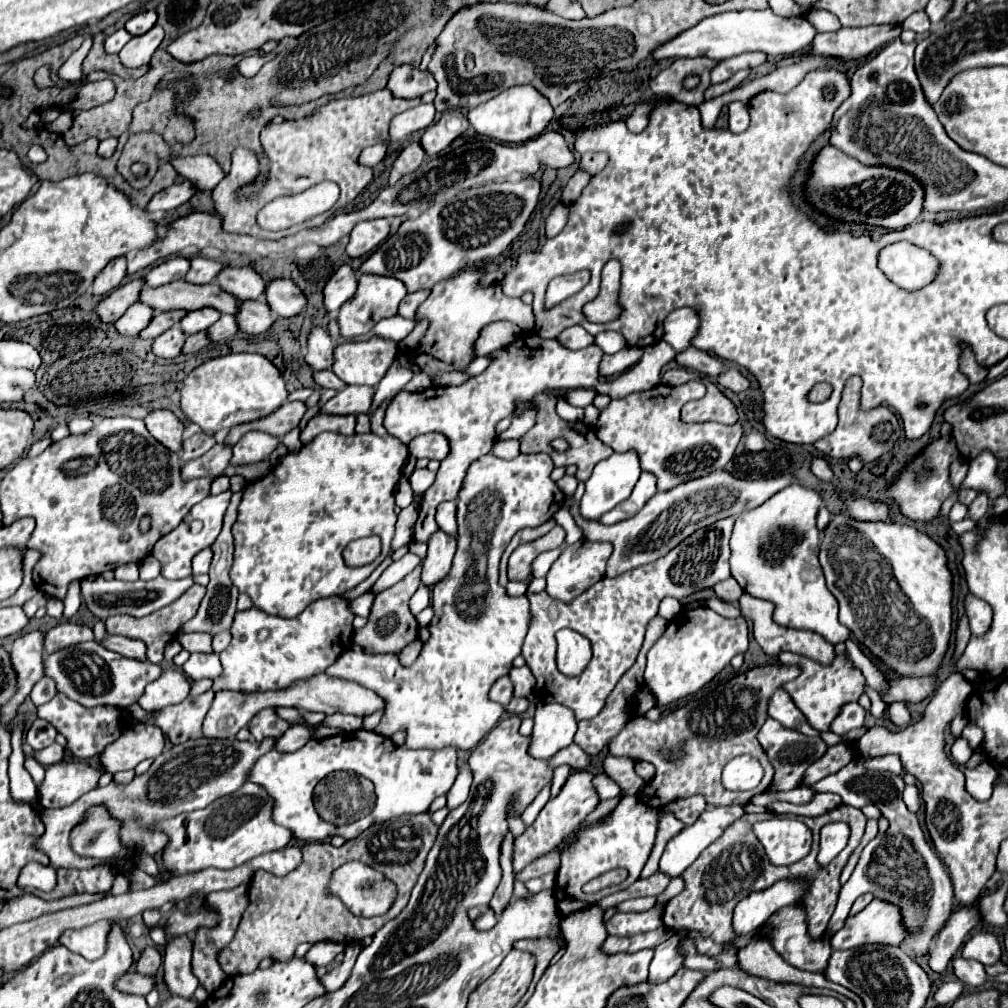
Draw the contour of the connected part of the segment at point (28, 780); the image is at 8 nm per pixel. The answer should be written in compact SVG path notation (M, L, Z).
M18 722L12 728L12 754L10 754L10 768L8 768L10 796L18 804L32 804L36 798L36 784L32 776L24 770L24 750L22 750L24 730L26 730L24 722Z

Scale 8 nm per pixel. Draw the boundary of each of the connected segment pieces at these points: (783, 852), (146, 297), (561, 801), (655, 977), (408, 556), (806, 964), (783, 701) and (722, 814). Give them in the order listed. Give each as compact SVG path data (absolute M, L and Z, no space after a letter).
M777 816L753 824L756 838L764 846L766 856L774 866L790 866L810 854L812 832L806 824L798 824L802 822L796 818Z
M176 280L158 288L142 288L140 302L150 306L154 312L168 310L196 310L212 306L224 314L236 314L236 298L220 290L218 284L210 282L204 286Z
M574 770L568 780L564 782L564 786L560 788L558 796L554 796L538 814L536 822L532 826L526 828L524 834L520 834L518 838L514 838L514 854L512 854L512 864L514 864L514 872L518 874L524 866L528 866L530 862L534 862L538 856L550 852L552 848L556 848L600 802L600 798L596 796L596 790L592 788L592 774L586 770Z
M670 936L666 942L662 942L654 952L654 960L650 964L650 976L648 980L652 982L660 982L660 980L668 980L668 976L672 976L678 968L682 968L682 958L676 952L678 946L678 936Z
M406 552L400 560L392 562L392 564L384 570L384 574L382 574L382 576L376 580L376 584L372 586L372 592L378 594L378 592L386 590L388 586L392 586L392 584L404 580L420 562L422 562L420 556L416 556L416 554L412 554L412 552Z
M792 904L786 906L782 910L778 910L768 924L774 928L770 932L770 942L774 944L775 950L788 962L790 965L811 972L822 972L828 964L828 960L832 954L829 935L825 933L821 940L814 940L808 936L808 928L806 928L806 912L802 906Z
M776 690L770 700L768 700L768 716L778 720L782 726L786 728L792 728L796 732L802 732L806 736L814 736L818 738L820 734L808 726L808 722L804 720L804 714L792 704L792 700L788 698L786 692L780 692Z
M744 806L706 808L693 825L684 827L667 843L660 858L660 870L672 878L680 876L742 814Z

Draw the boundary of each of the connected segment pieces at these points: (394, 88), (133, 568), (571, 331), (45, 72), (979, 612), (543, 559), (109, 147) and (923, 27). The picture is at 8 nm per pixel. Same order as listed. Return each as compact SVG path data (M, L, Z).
M402 64L396 66L388 76L386 90L390 90L394 98L414 100L430 90L436 90L436 80L430 70L420 70L412 64Z
M134 562L120 564L120 566L114 568L114 576L116 576L116 580L130 580L130 582L134 582L134 580L138 580L138 564L134 564Z
M582 326L566 328L558 336L558 340L563 346L570 348L570 350L575 350L575 347L590 346L592 344L592 336Z
M42 66L36 71L34 75L34 82L39 89L47 88L48 82L52 84L51 70L48 69L48 66Z
M968 594L964 598L964 612L968 616L970 630L974 636L984 634L988 630L988 624L992 622L992 610L990 610L988 602L976 598L974 594Z
M562 546L560 548L554 548L554 550L548 550L548 552L542 552L536 560L534 560L534 564L532 564L532 572L534 572L534 578L540 578L540 576L546 576L548 574L548 570L550 570L550 566L552 566L552 562L562 554Z
M107 138L99 143L97 153L103 158L110 158L118 145L117 138Z
M914 12L912 16L908 16L908 18L904 20L902 28L910 28L910 30L914 30L914 32L920 34L920 32L930 30L930 20L928 20L926 12Z

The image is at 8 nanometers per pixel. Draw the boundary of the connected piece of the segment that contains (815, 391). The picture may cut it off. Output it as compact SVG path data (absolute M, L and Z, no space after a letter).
M816 384L816 386L810 390L810 394L808 394L808 398L814 400L814 402L822 402L822 400L826 400L828 396L830 396L830 386L828 386L828 384Z

